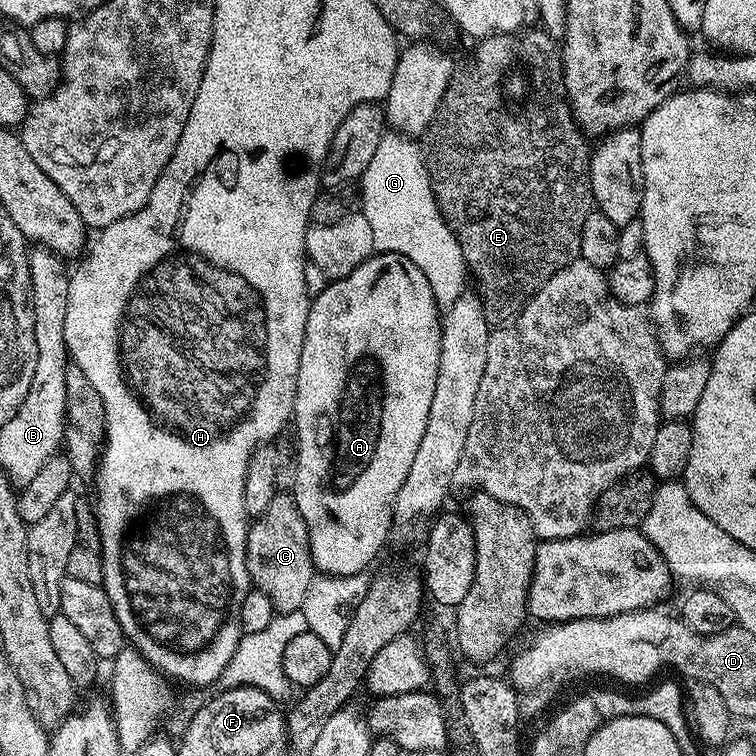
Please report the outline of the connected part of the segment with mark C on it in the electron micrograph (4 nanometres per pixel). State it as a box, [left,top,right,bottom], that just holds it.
[246,494,314,613]

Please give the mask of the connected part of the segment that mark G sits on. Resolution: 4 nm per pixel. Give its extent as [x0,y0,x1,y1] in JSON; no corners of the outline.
[358,130,470,309]

